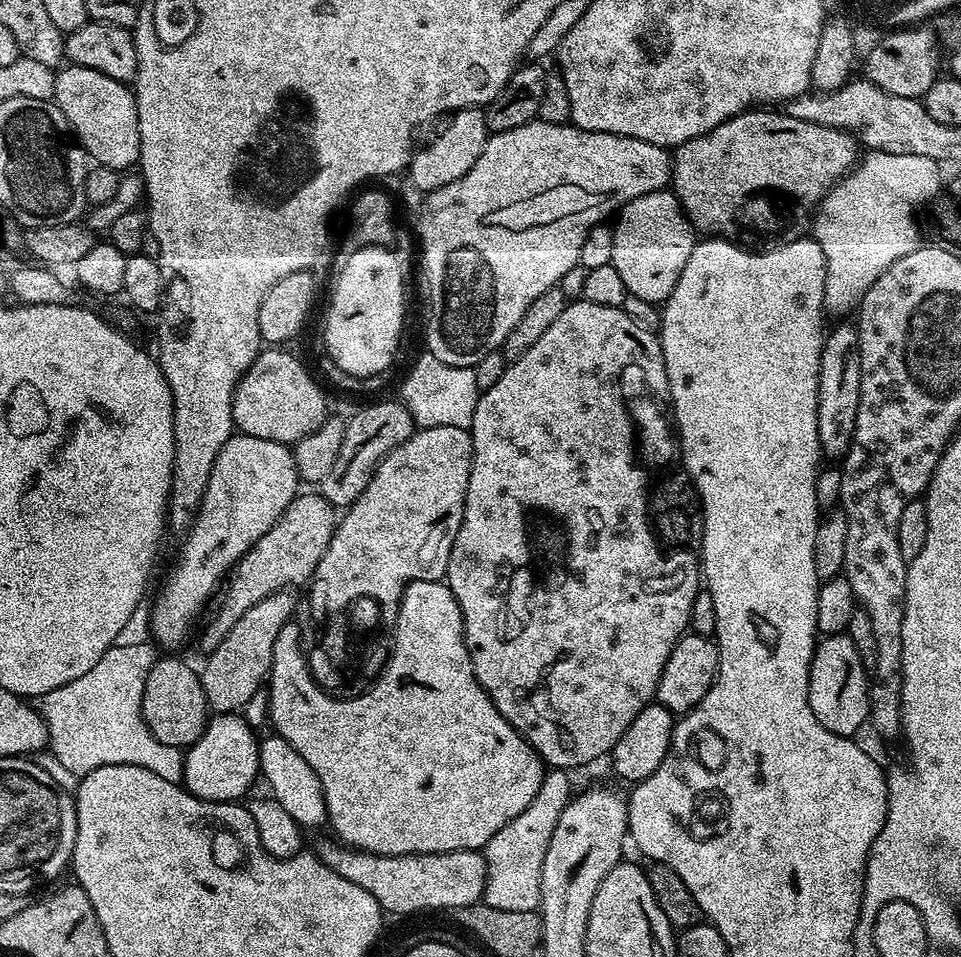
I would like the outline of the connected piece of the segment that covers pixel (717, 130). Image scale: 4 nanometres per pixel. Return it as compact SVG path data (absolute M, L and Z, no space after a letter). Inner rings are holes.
M749 110L730 117L726 122L714 126L714 130L710 130L698 138L690 138L690 142L678 145L674 150L670 188L680 199L680 205L684 207L684 213L688 215L688 221L692 223L692 227L696 229L697 233L707 234L712 238L731 240L732 243L739 244L749 250L780 248L784 244L805 239L809 235L816 209L820 207L824 196L856 167L858 163L856 148L858 149L858 141L851 132L830 129L826 126L815 125L813 122L800 121L798 118L785 116L780 110Z

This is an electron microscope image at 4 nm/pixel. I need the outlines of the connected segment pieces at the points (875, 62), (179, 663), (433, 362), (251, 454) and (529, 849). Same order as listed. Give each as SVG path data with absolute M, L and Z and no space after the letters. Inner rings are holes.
M912 26L884 34L874 49L863 57L863 75L870 83L901 98L922 98L941 75L940 44L928 26Z
M172 654L164 655L156 659L150 674L146 674L146 688L142 690L142 714L150 734L154 734L158 742L166 742L166 746L187 750L194 742L198 742L198 738L204 733L205 726L208 725L210 719L208 699L202 690L199 671L195 667L192 669L184 660L175 660Z
M423 355L417 358L416 365L409 370L408 377L404 380L402 402L407 406L408 413L420 428L458 426L471 429L481 393L475 381L474 367L450 366L434 355Z
M233 434L228 439L214 462L196 519L183 537L180 557L173 562L165 586L152 606L152 632L157 645L165 644L168 647L165 649L172 650L175 644L187 638L208 599L217 595L222 578L227 577L258 538L282 518L282 510L290 506L298 494L296 487L301 484L289 445L243 434Z
M553 768L545 771L544 781L530 806L518 814L490 842L482 855L488 863L488 881L484 887L483 903L491 908L510 911L536 912L540 906L542 890L542 862L546 862L546 849L550 846L550 838L554 838L554 826L558 826L558 818L562 818L562 810L566 810L573 795L572 780L567 771Z

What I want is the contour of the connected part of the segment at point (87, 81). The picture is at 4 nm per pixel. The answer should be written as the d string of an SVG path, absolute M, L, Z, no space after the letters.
M68 64L56 72L54 103L64 111L68 127L80 147L99 167L128 170L139 161L138 106L129 85L106 78L106 74L98 74L98 70Z

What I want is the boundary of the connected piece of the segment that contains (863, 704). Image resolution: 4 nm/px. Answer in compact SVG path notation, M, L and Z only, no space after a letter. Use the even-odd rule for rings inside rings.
M846 634L824 636L819 641L810 662L810 710L814 710L814 718L826 730L839 736L855 737L860 727L865 727L868 720L868 686L869 669L864 667L858 654L858 646Z

